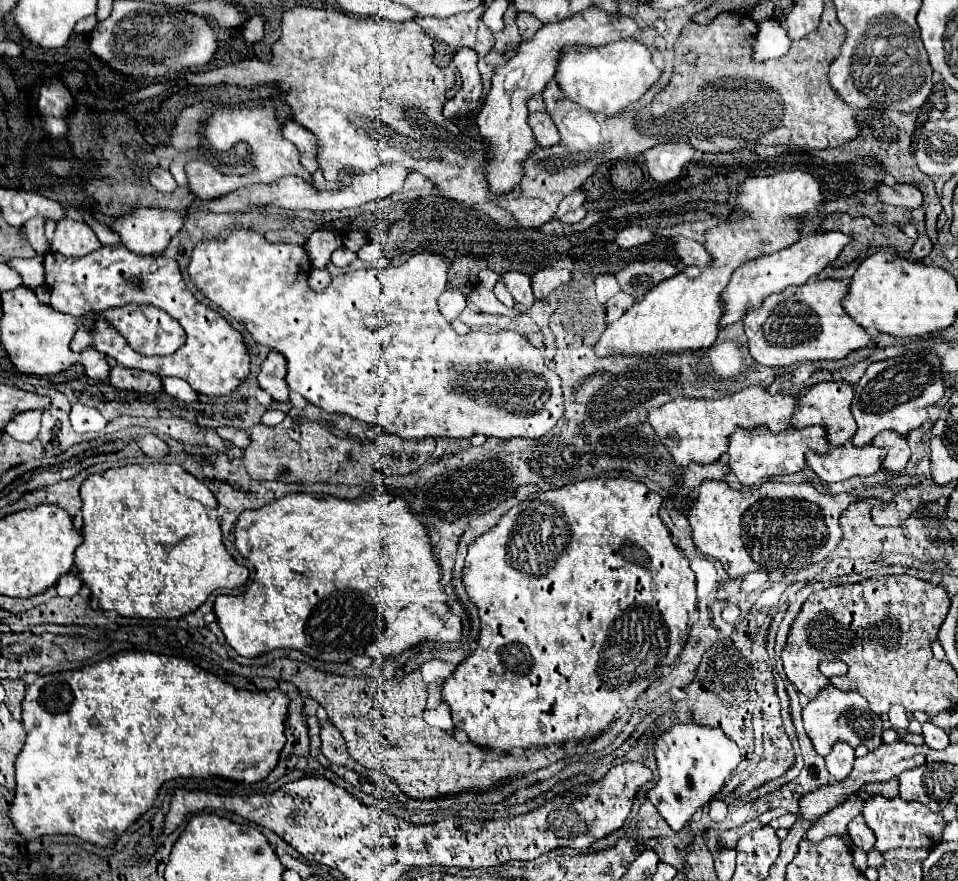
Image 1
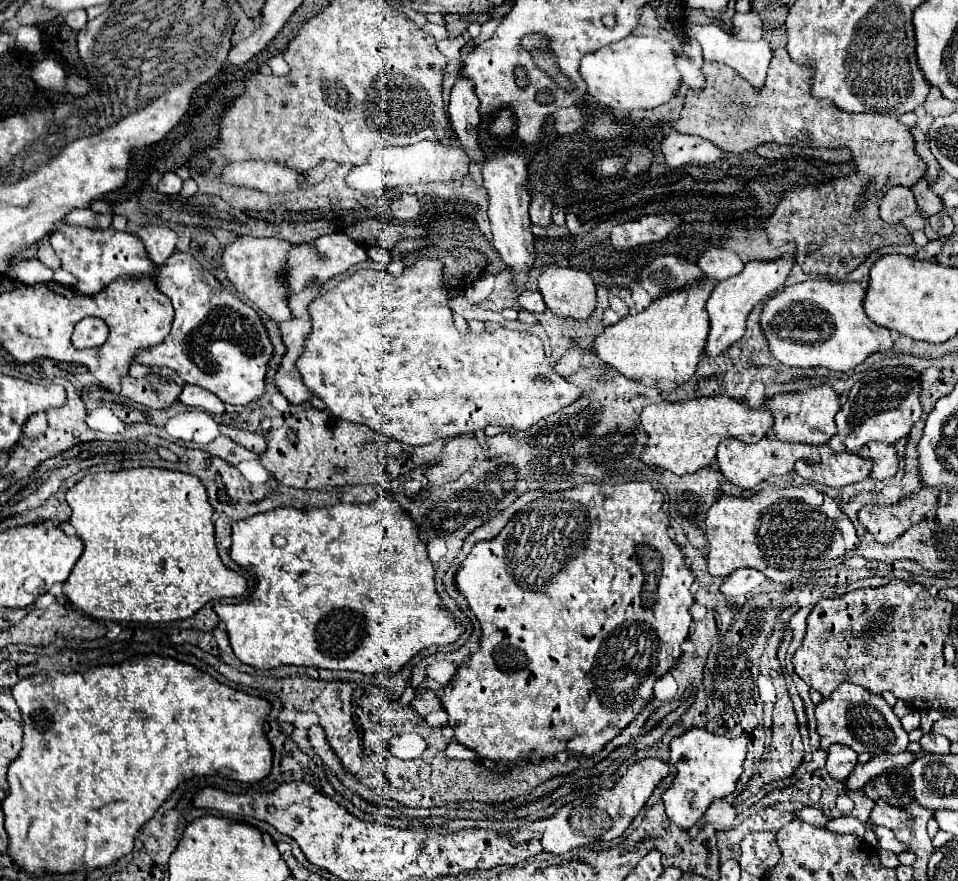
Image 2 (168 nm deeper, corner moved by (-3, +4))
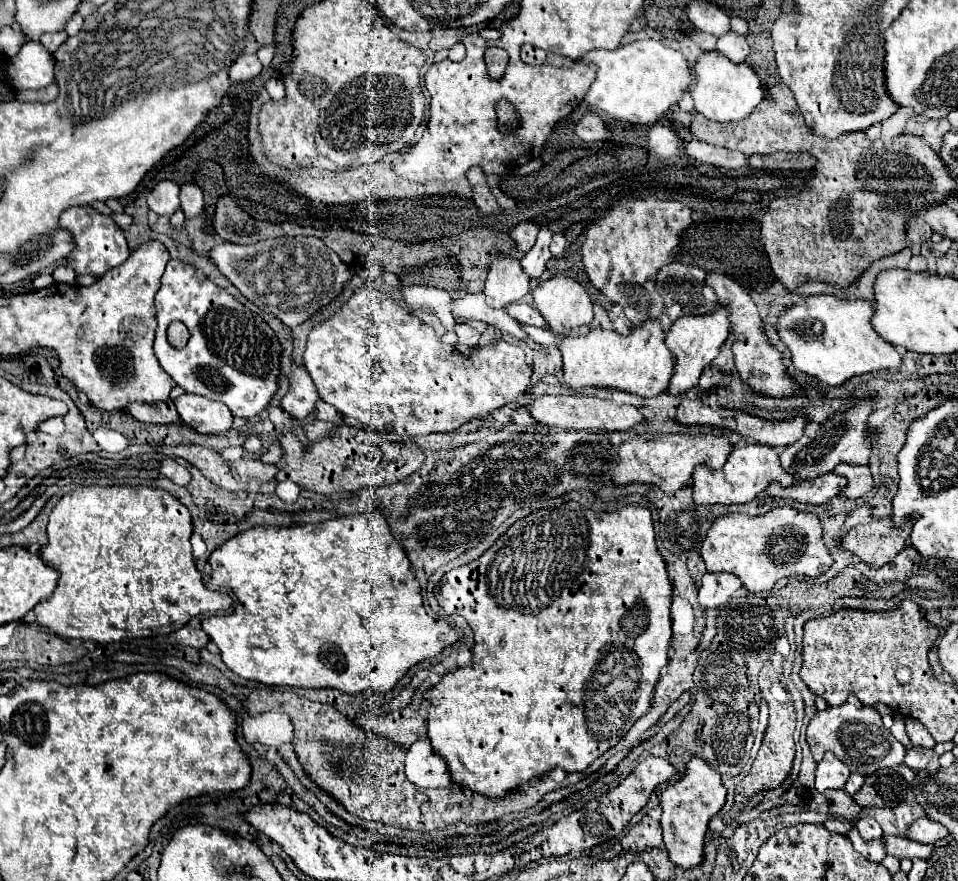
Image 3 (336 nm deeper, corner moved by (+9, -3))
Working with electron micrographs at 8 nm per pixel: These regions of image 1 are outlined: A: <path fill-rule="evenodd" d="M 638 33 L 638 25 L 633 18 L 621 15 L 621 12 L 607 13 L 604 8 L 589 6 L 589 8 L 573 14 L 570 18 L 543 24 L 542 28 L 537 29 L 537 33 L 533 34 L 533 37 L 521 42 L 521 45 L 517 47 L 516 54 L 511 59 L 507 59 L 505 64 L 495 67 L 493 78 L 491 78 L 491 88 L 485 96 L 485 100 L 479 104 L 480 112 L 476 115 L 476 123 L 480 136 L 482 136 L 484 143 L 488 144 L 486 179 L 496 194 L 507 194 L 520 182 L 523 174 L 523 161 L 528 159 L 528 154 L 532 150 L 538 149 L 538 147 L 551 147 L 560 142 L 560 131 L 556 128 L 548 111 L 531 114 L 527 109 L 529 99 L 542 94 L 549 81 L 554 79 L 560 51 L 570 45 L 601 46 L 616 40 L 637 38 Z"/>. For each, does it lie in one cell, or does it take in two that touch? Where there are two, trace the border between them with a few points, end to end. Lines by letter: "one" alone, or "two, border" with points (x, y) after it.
A: two, border (529, 113), (527, 123), (532, 131), (533, 140), (538, 146)

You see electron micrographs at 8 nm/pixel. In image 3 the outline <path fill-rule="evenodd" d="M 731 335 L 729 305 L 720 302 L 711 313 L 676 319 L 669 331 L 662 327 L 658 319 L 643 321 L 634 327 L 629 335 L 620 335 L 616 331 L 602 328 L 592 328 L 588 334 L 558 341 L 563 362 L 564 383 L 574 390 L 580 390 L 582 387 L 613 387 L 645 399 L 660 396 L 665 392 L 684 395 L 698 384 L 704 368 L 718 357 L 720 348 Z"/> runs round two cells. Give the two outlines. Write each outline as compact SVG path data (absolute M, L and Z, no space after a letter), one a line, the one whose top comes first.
M718 302L711 313L676 319L666 335L667 346L675 356L675 367L667 392L684 395L689 389L694 388L704 368L718 357L720 348L731 335L728 304Z
M647 319L629 335L592 328L588 334L560 340L564 383L574 390L613 387L645 399L660 396L667 392L675 367L675 356L667 346L667 333L658 319Z

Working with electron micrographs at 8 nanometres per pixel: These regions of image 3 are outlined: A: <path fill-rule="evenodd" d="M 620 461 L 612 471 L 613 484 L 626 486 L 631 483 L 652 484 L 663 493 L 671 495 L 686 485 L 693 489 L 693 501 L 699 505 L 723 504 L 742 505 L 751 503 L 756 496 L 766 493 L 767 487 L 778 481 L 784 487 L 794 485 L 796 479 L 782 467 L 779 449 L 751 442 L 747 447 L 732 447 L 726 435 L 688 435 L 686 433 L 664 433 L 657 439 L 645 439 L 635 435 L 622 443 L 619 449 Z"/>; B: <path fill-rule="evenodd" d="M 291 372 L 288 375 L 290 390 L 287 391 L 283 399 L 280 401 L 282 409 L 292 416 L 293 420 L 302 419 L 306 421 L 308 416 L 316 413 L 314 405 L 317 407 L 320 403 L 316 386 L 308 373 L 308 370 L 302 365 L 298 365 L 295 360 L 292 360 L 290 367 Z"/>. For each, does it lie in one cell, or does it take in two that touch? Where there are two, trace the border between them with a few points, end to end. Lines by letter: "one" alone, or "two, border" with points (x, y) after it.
A: two, border (734, 447), (719, 468), (712, 468), (705, 463), (699, 463), (691, 472), (690, 484)
B: one

